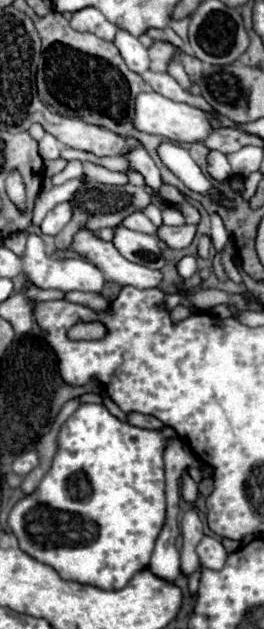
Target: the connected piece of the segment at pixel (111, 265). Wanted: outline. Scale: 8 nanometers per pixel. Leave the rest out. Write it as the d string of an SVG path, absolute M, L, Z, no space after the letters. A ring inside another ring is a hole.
M78 231L74 235L72 249L100 267L108 281L116 281L122 287L132 285L138 289L158 287L162 283L162 271L154 271L136 263L126 261L108 241L92 235L92 231Z

